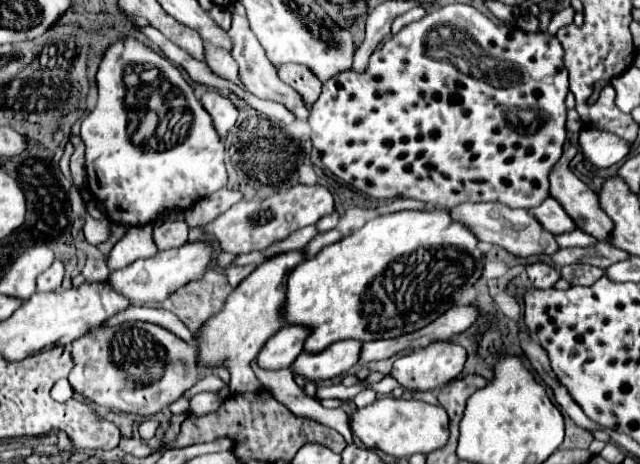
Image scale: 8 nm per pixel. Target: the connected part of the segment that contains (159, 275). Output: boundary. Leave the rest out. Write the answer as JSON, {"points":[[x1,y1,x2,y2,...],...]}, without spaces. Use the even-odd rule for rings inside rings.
{"points":[[208,241,186,243,186,245,178,247,178,249,160,251,156,257,138,259,138,261,130,263,130,265,126,265,122,269,110,271,106,283,114,291,124,295,130,301,130,305,160,303,162,299,166,299,166,295,170,295,172,291,182,287,182,283,188,283,192,279,200,279,208,265,210,265,210,243]]}

